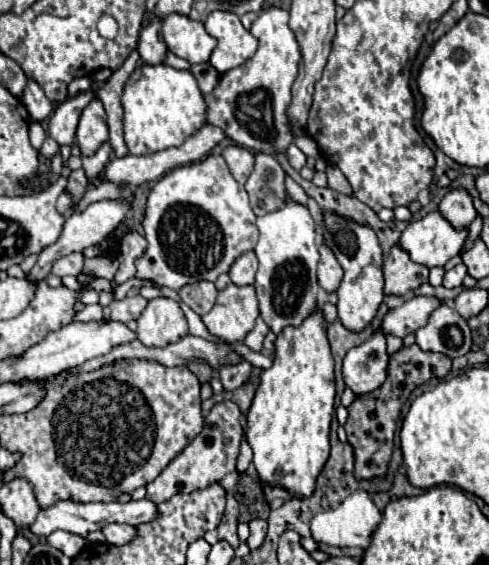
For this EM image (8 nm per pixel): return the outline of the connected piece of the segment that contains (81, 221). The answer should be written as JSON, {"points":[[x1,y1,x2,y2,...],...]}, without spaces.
{"points":[[100,200,100,202,90,204,84,212,72,214,72,216,66,220,66,224,64,224,64,230,62,230,58,242,54,242,52,246,44,248,44,250,38,254,38,262,36,262,34,268,26,274,28,280,30,280,32,284,38,284,40,280,44,280,44,278,50,274,52,264,54,264,58,258,68,256,68,254,72,254,72,252,82,252,82,250,86,250,86,248,90,248,90,246,96,246,96,244,100,244,102,240,106,240,106,238,124,222,124,216,126,216,128,210,130,210,130,204,128,204,128,202]]}

